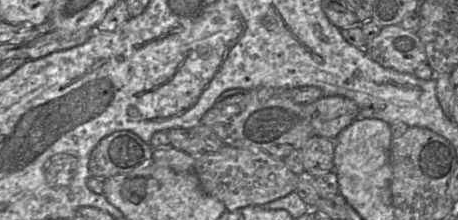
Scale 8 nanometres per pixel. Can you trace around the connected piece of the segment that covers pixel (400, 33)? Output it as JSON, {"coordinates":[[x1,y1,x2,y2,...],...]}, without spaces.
{"coordinates":[[400,24,382,27,379,34,368,41,364,49,373,61,400,73,413,73,421,63,427,62,425,46,417,33,404,29]]}

